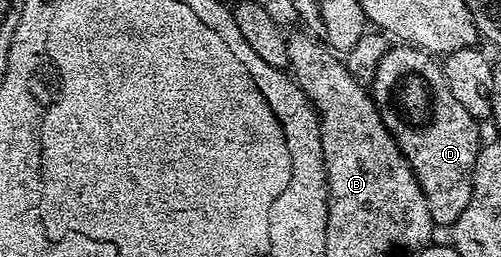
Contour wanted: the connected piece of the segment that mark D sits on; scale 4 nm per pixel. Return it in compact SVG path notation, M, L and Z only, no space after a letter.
M395 44L392 50L387 50L380 56L379 63L375 66L375 75L369 81L369 93L385 128L389 128L389 132L395 137L405 160L409 160L415 179L421 184L421 192L425 192L432 223L436 227L454 226L471 199L471 177L481 149L480 123L469 116L469 112L465 112L465 108L461 108L461 103L453 97L453 92L449 92L442 65L426 50L410 44Z

